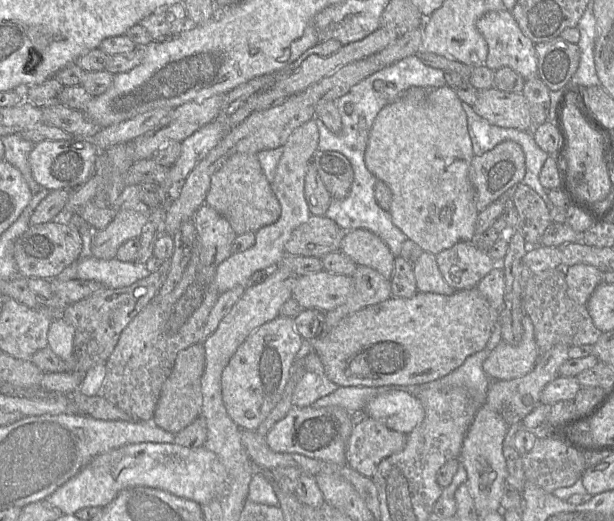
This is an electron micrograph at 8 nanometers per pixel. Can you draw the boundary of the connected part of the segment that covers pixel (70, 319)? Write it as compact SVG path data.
M170 259L162 262L158 270L130 286L120 288L104 287L89 297L67 305L61 317L74 328L74 369L69 372L84 374L91 367L106 363L116 347L122 331L131 320L154 298L167 278Z

